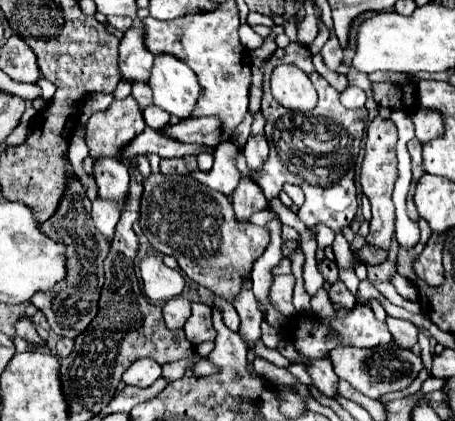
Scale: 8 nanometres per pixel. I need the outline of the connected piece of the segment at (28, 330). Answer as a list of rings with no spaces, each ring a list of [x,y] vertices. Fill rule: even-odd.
[[[28,316],[18,318],[18,322],[16,322],[16,334],[18,334],[20,338],[24,338],[26,342],[32,342],[32,344],[36,344],[36,346],[46,346],[46,340],[42,340],[42,338],[38,336],[38,332],[36,332],[36,328],[32,326],[32,322],[28,320]]]

